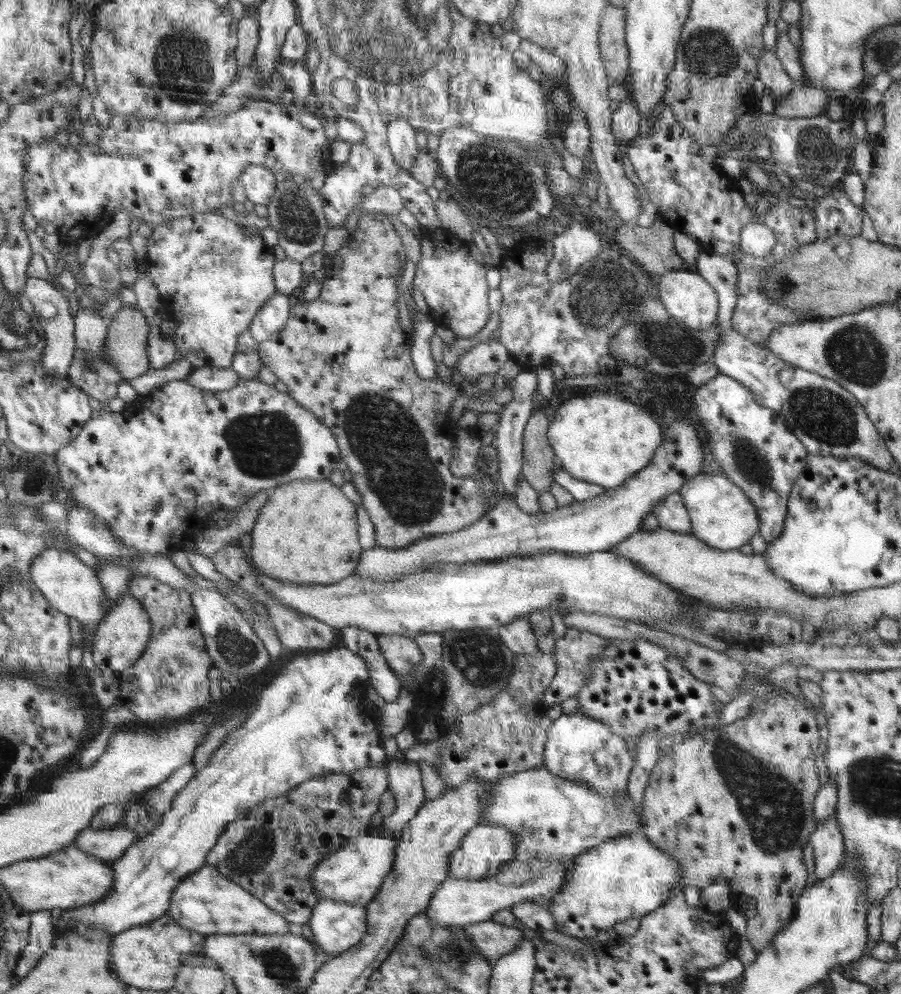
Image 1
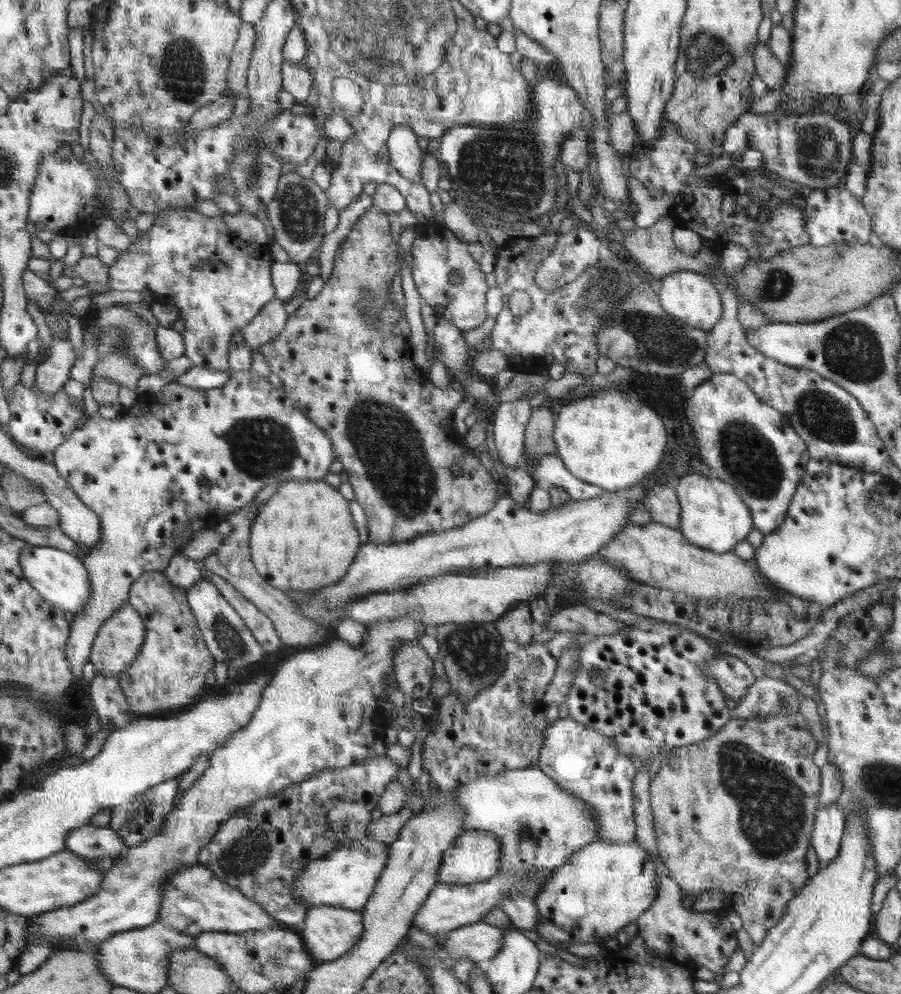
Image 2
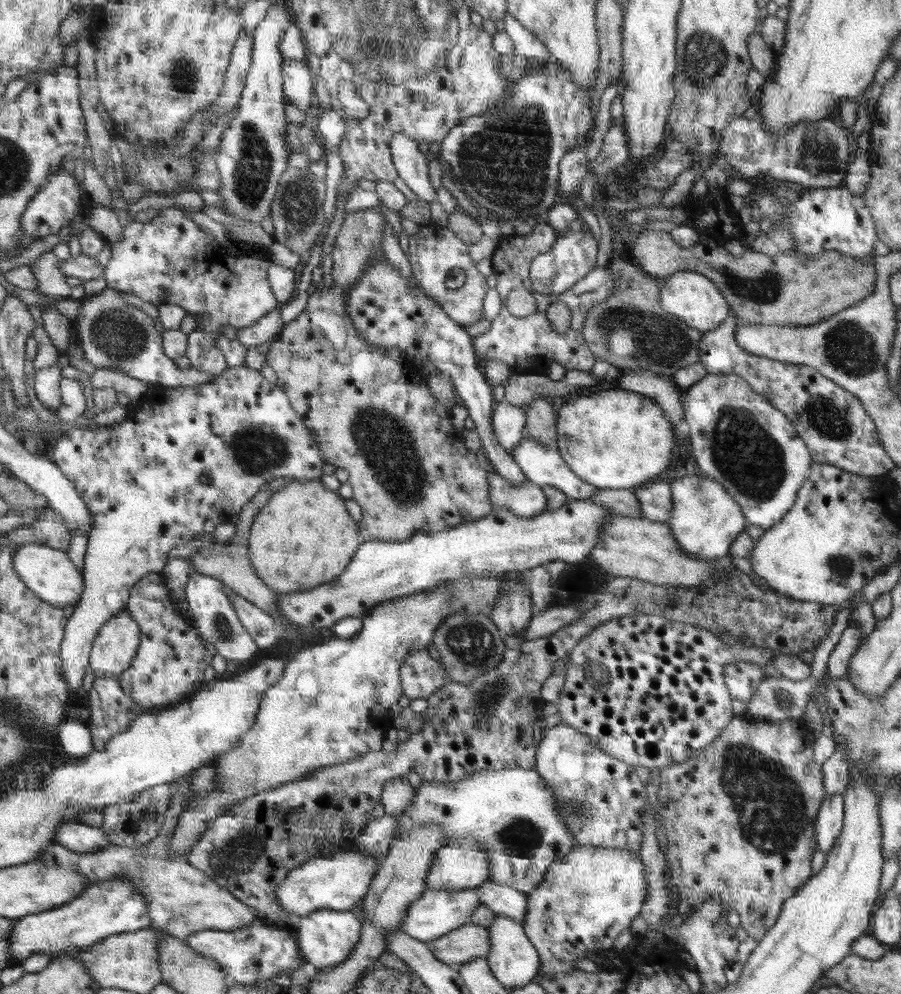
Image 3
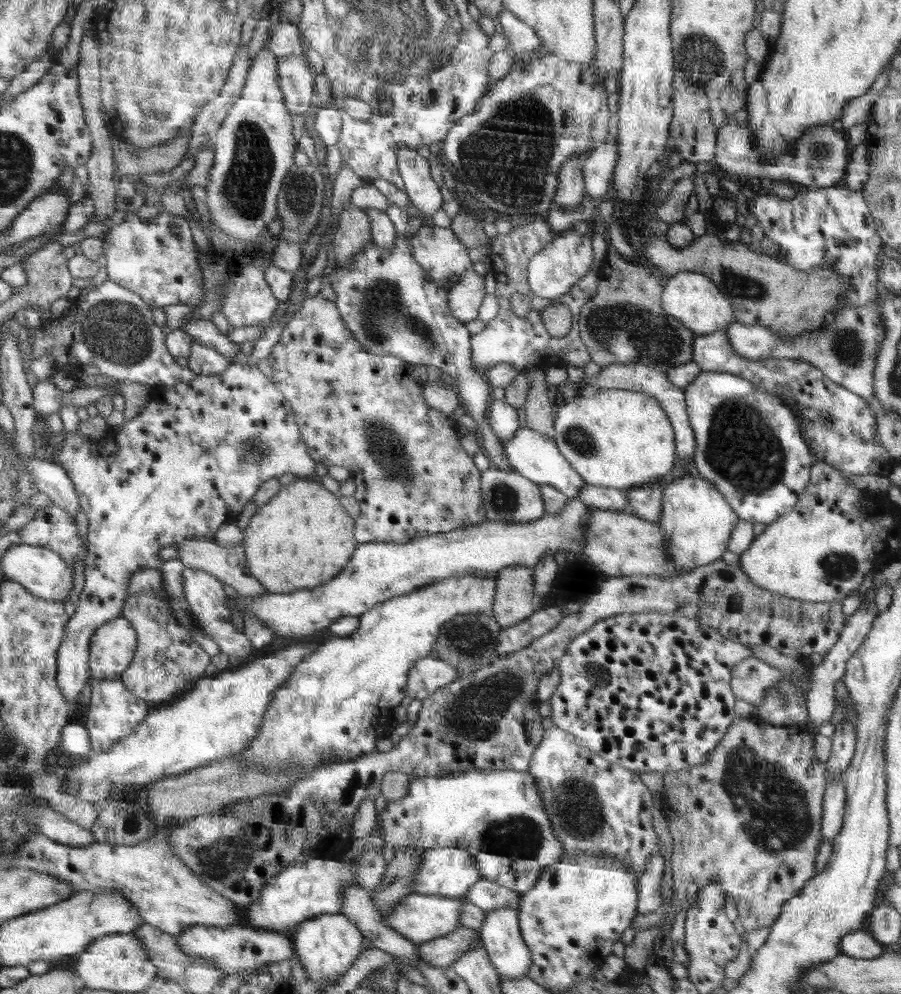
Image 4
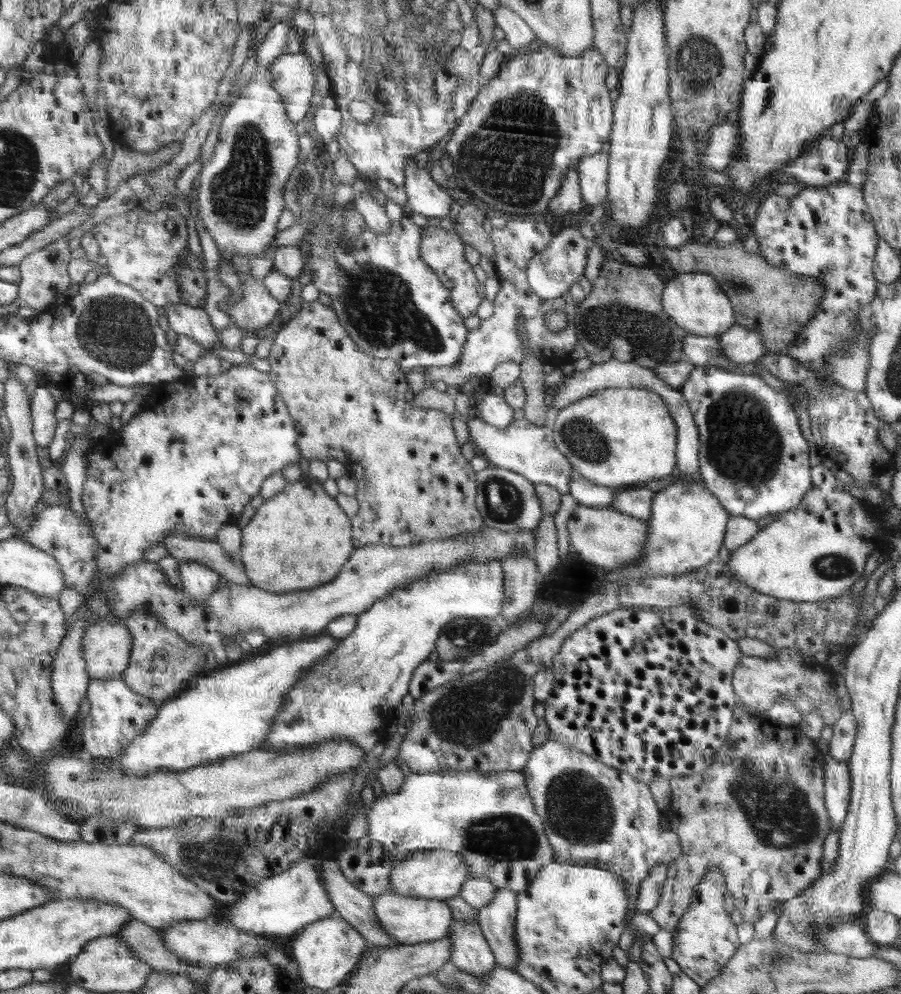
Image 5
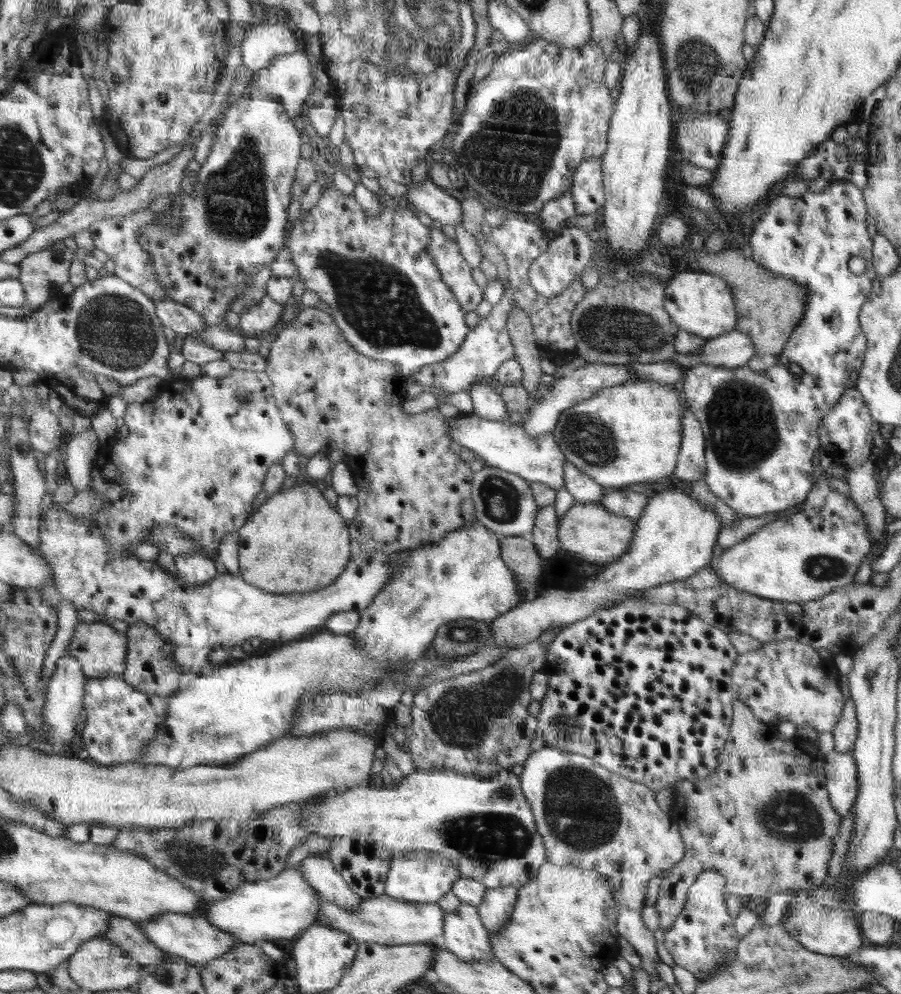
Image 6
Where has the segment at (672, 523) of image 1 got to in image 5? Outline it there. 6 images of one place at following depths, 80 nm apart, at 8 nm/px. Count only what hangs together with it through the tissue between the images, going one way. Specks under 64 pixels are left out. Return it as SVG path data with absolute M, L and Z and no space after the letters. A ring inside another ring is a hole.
M636 487L619 491L611 507L634 518L647 520L651 516L651 506L656 493L648 487Z

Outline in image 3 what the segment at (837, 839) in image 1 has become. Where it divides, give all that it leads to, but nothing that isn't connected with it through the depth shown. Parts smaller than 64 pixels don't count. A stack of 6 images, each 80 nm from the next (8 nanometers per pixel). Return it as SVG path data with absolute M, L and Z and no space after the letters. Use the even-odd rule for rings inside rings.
M825 795L816 822L817 850L825 855L830 852L843 827L843 795Z

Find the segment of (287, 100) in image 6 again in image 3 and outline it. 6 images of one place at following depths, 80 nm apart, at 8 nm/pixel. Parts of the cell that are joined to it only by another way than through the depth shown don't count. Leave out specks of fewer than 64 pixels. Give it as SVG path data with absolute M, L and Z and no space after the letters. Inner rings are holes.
M285 59L282 71L284 77L284 94L288 95L289 104L296 106L298 110L306 111L312 105L310 97L312 96L315 83L315 78L308 69L307 62Z

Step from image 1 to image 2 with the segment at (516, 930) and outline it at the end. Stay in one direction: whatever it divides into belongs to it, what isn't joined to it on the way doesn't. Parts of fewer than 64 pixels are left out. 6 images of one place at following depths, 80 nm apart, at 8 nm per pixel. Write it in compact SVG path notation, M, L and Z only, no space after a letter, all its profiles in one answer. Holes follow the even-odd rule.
M480 920L446 935L444 945L452 958L472 958L476 963L486 964L502 950L506 930Z

